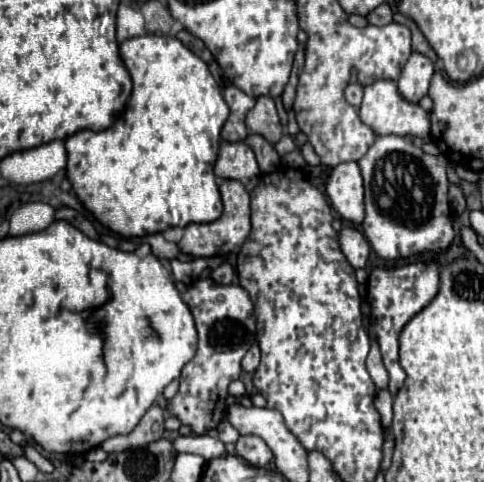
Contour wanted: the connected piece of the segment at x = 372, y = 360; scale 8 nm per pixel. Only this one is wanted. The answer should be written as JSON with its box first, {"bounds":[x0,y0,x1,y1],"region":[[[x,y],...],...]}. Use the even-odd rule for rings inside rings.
{"bounds":[367,340,389,390],"region":[[[371,340],[371,352],[369,352],[369,356],[367,356],[367,370],[369,370],[371,378],[373,378],[373,384],[375,384],[379,390],[387,388],[387,380],[389,380],[389,378],[387,378],[387,370],[385,370],[385,366],[383,366],[381,352],[379,352],[379,346],[377,346],[375,340]]]}

